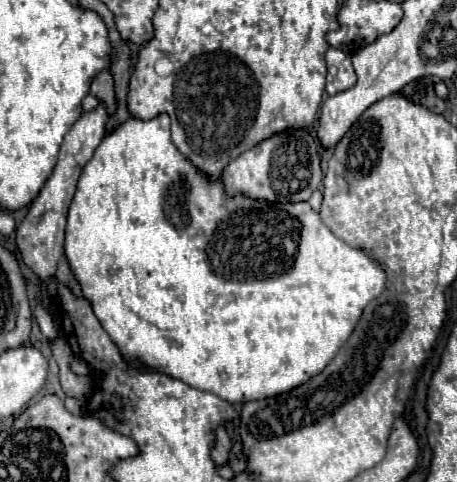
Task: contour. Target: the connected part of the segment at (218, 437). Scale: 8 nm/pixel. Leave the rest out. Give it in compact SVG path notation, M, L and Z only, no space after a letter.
M217 427L217 429L215 429L215 443L213 443L213 447L211 447L211 457L213 457L213 461L215 461L217 465L225 465L225 463L227 463L227 453L229 453L229 449L231 449L231 441L229 441L225 429L223 429L223 427Z

